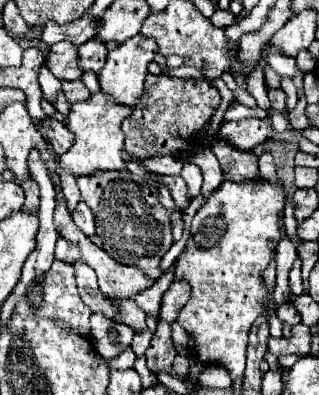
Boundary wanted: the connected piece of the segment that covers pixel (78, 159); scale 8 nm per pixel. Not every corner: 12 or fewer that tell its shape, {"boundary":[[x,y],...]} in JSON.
{"boundary":[[105,93],[71,105],[75,177],[127,171],[121,121],[131,109]]}

